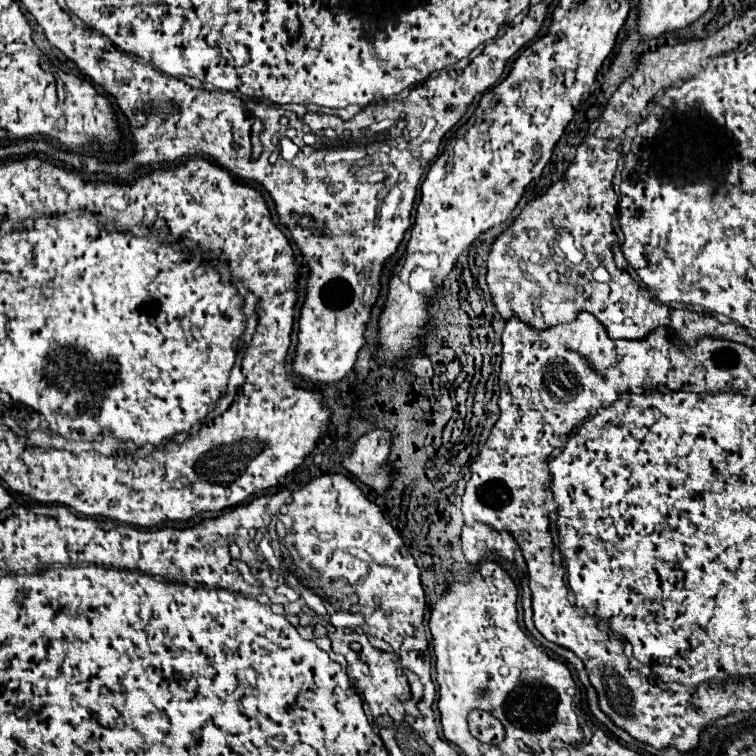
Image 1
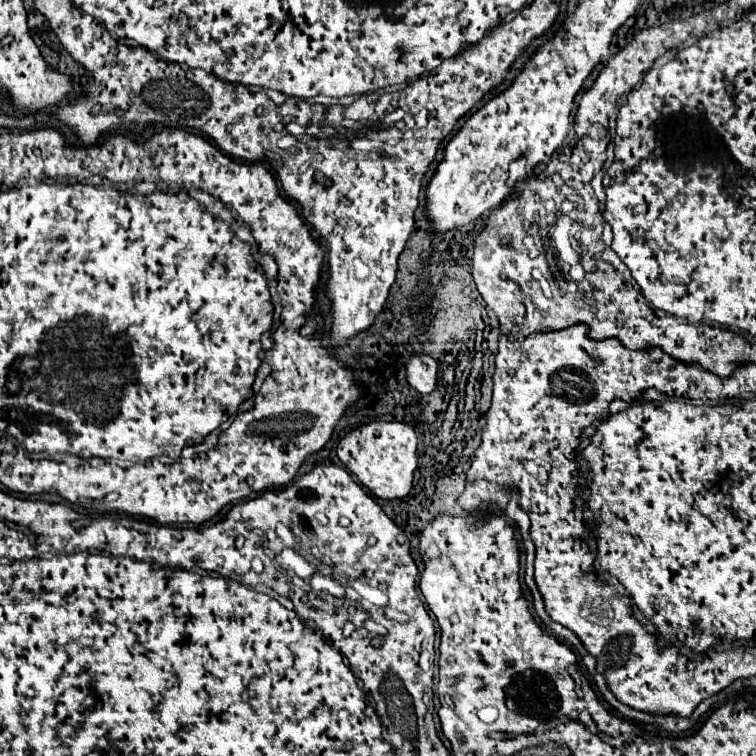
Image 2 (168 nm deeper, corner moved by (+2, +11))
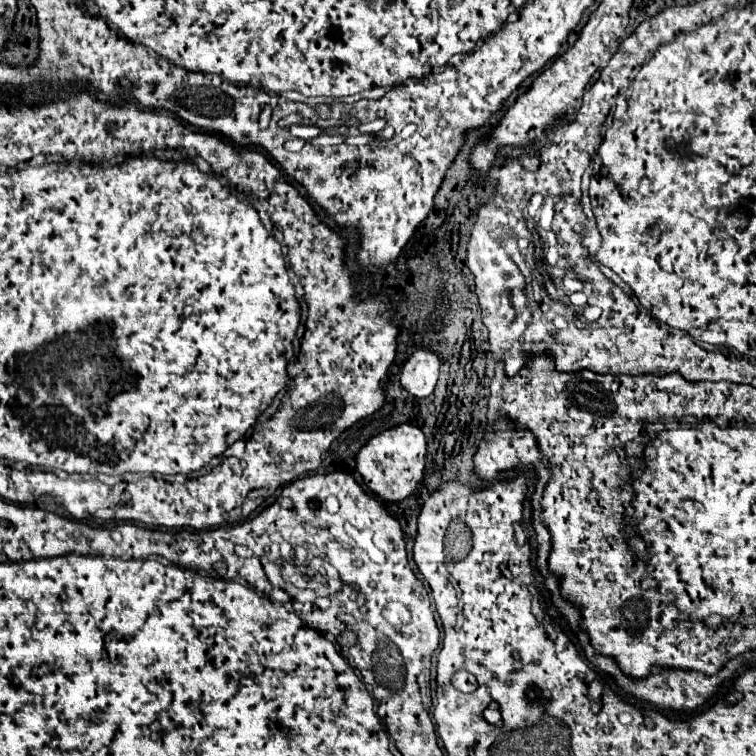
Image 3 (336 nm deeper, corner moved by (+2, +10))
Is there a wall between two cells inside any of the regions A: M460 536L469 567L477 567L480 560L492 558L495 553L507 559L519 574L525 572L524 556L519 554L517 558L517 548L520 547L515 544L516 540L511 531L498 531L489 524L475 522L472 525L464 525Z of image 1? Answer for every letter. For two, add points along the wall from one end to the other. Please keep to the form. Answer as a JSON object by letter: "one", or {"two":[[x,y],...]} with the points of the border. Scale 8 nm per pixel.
{"A":"one"}

